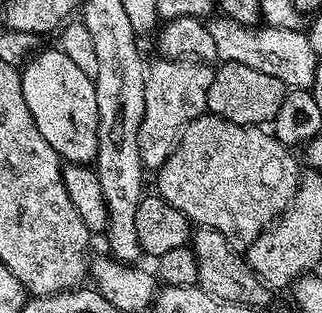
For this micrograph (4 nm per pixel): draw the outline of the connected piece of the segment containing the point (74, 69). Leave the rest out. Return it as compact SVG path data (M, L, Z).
M59 50L38 51L20 69L20 74L23 98L27 98L31 118L35 118L39 134L51 142L62 161L83 165L96 161L99 134L93 77L83 74L83 70L79 70L79 66Z

